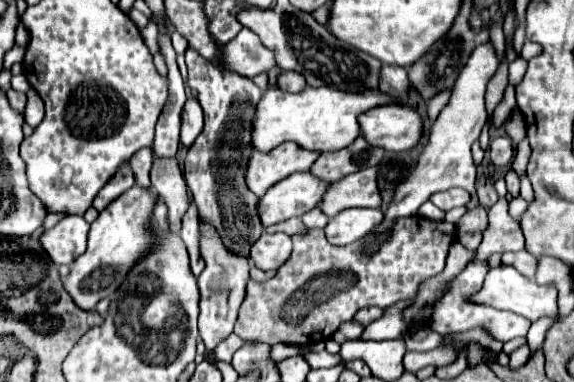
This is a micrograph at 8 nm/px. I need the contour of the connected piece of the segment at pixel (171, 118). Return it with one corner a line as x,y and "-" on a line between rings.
159,25
159,49
165,55
169,67
169,101
157,121
153,149
157,157
175,157
179,147
179,133
181,133
181,111
187,99
183,77
175,63
175,49
171,47
171,37
165,33
165,27

